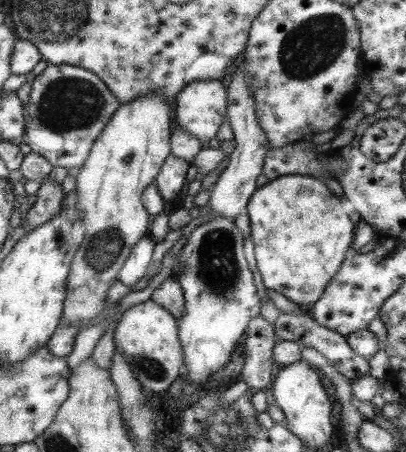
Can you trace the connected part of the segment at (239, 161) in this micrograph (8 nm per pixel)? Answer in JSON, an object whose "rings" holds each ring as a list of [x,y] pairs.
{"rings":[[[243,62],[233,72],[231,83],[226,87],[226,119],[233,133],[234,150],[227,155],[229,161],[218,179],[211,186],[208,203],[216,218],[235,221],[235,216],[246,213],[246,205],[251,194],[256,190],[255,179],[262,173],[262,163],[268,150],[268,141],[257,123],[255,105],[249,86],[245,82]]]}

